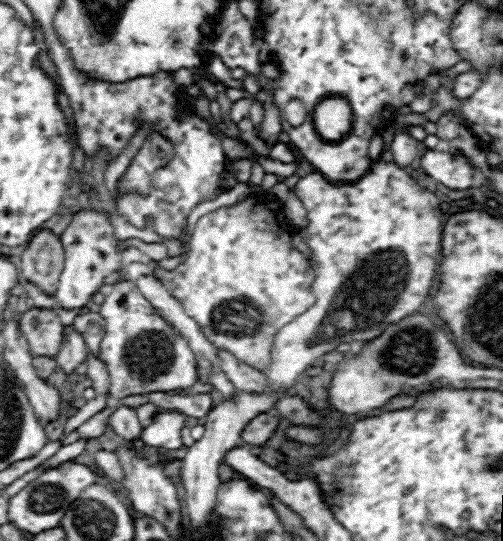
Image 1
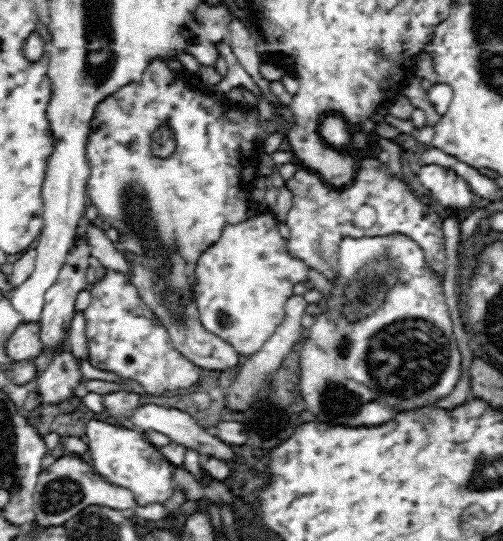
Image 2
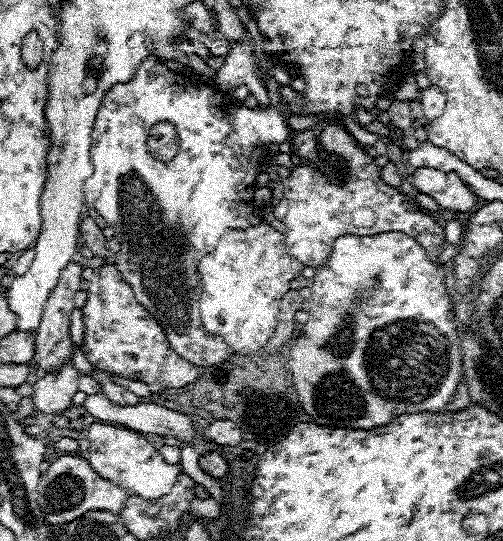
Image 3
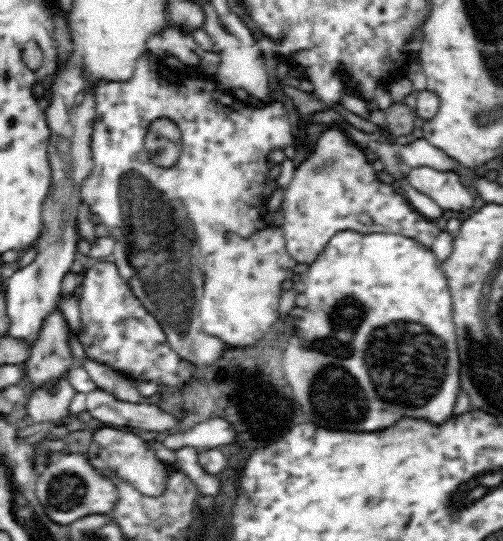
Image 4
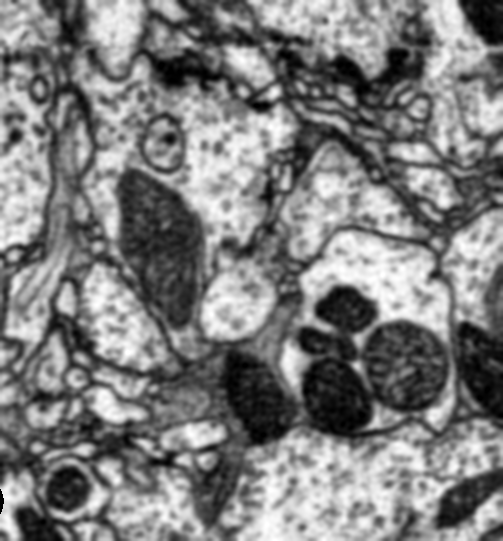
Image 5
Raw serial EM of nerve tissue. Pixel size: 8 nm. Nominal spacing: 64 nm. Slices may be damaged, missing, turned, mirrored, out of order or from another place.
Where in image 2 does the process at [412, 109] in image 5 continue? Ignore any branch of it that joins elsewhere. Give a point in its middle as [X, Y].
[441, 95]

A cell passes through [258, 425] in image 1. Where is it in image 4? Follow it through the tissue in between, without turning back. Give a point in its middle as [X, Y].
[215, 433]

